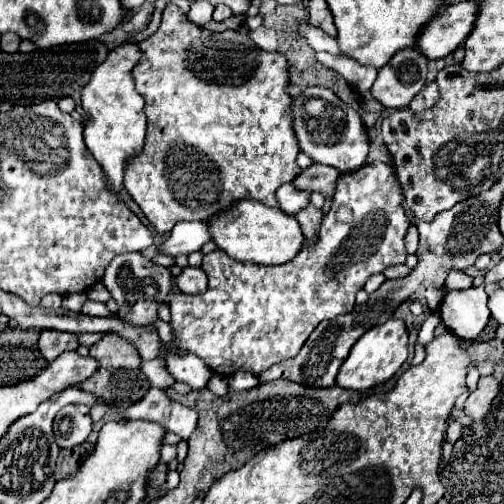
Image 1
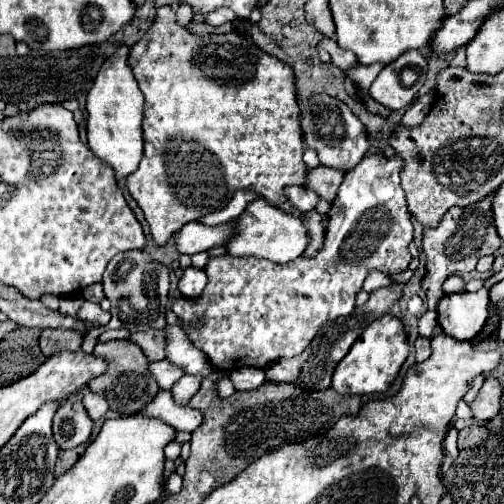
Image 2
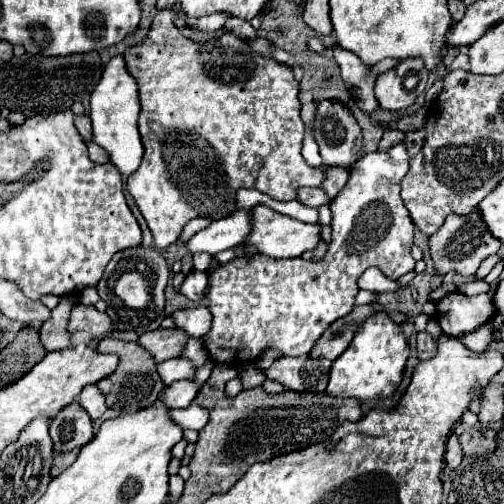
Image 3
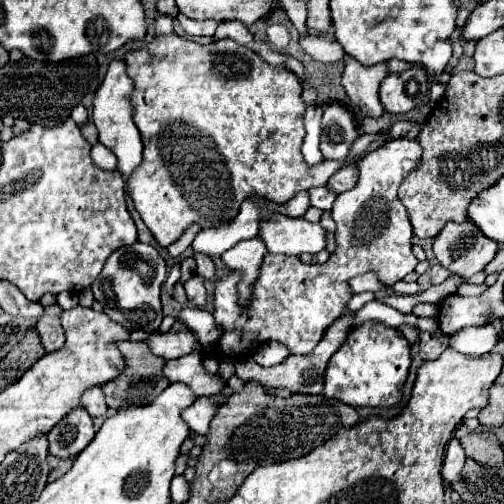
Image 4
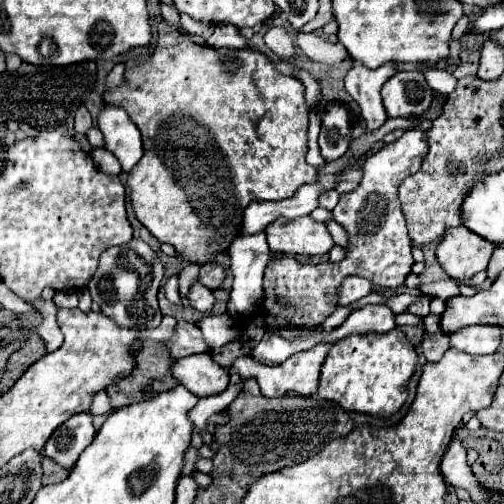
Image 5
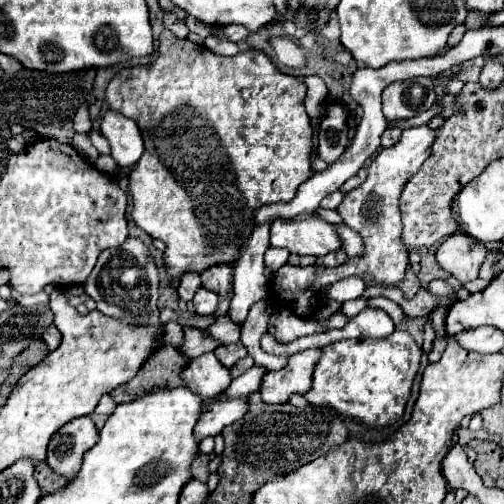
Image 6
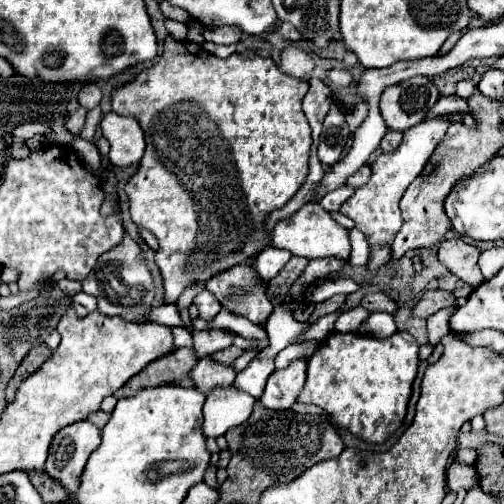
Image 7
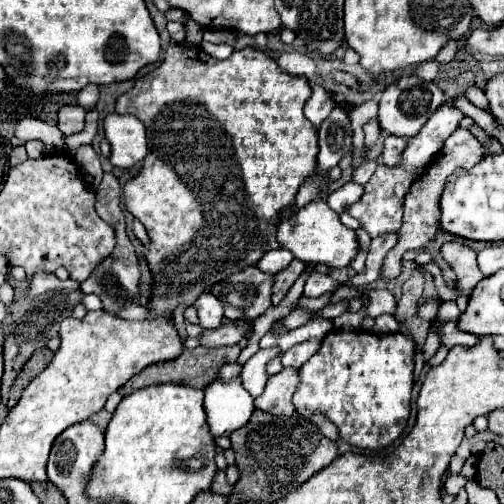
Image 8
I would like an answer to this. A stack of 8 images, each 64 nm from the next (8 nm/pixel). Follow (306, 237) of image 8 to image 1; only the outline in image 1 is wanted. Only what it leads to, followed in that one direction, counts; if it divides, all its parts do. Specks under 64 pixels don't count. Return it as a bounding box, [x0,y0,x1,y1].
[208,200,304,264]

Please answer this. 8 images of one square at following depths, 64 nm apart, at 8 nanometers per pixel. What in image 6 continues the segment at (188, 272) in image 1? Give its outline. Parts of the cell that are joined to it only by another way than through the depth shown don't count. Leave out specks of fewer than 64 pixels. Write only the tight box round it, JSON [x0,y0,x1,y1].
[192,286,218,314]

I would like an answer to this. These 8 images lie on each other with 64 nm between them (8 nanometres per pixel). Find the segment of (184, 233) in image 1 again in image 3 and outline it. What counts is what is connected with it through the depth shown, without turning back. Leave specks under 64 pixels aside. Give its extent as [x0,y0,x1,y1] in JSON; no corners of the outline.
[186,210,250,256]

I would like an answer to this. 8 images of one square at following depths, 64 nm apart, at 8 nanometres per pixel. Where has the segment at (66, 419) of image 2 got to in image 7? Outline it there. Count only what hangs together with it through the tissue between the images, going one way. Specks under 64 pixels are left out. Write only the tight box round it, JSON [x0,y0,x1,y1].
[46,420,100,494]

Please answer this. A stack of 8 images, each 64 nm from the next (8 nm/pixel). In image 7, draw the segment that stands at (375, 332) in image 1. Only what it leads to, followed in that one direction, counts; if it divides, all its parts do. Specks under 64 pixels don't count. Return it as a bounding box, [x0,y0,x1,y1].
[298,332,418,442]

